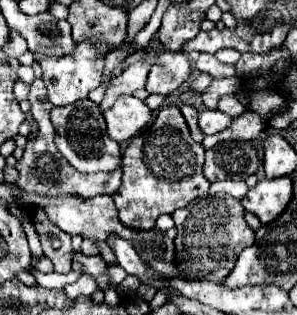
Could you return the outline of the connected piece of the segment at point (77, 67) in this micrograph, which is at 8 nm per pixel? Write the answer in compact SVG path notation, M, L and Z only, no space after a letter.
M82 40L76 44L72 54L58 56L58 58L48 58L44 54L34 54L34 60L42 66L42 80L48 88L48 100L54 106L66 106L72 104L80 98L86 98L90 90L94 90L102 82L102 70L106 64L106 52L104 48L110 50L108 44L102 42L92 42L92 40Z

